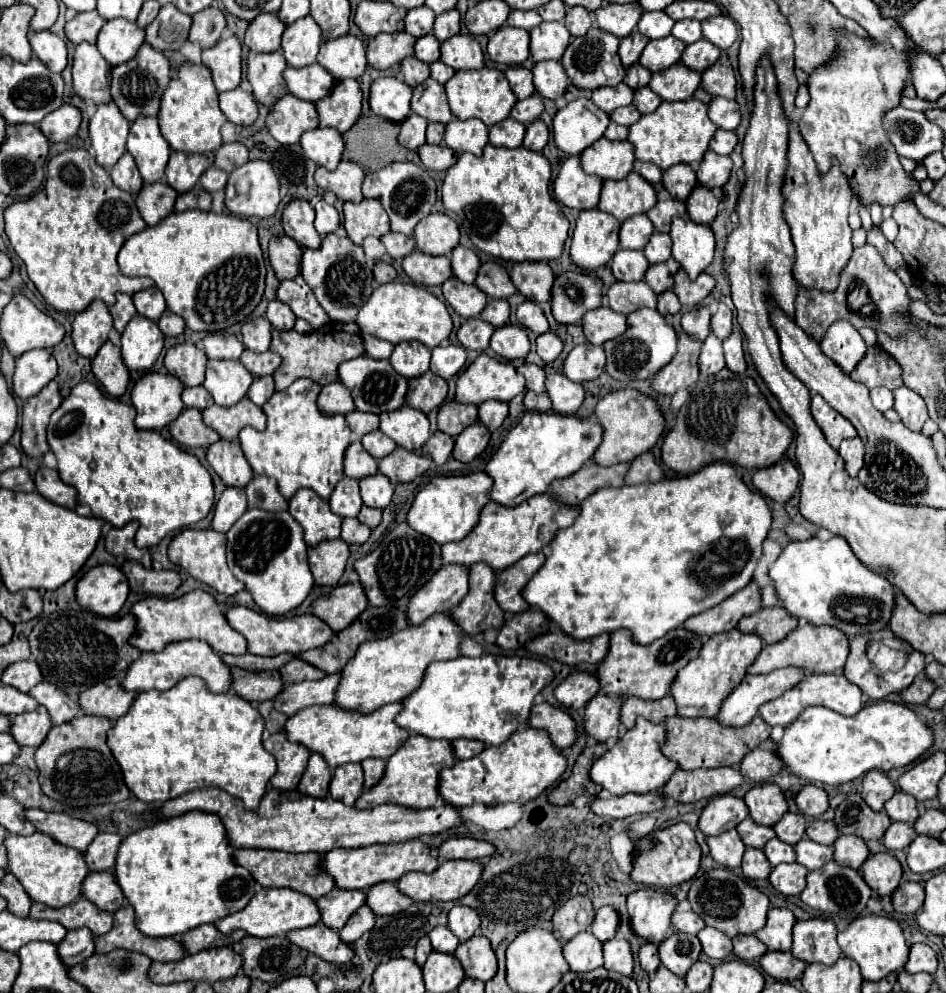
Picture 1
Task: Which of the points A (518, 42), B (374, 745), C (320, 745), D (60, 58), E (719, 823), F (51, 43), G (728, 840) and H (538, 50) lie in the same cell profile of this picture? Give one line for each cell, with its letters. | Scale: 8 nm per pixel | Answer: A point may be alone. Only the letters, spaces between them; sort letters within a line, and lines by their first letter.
A
B C
D F
E
G
H

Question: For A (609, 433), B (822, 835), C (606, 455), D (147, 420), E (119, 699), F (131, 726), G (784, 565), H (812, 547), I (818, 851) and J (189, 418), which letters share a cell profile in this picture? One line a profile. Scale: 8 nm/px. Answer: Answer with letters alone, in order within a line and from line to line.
A C
B
D
E
F
G H
I
J

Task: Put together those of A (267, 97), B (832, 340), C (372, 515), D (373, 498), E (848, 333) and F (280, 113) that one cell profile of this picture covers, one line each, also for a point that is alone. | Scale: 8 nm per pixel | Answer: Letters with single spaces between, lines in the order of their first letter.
A
B E
C
D
F

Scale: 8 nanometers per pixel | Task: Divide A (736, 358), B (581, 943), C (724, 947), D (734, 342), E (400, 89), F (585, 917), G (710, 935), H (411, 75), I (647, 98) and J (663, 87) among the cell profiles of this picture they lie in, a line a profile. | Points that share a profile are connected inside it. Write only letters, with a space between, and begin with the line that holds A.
A D
B
C G
E
F
H
I
J

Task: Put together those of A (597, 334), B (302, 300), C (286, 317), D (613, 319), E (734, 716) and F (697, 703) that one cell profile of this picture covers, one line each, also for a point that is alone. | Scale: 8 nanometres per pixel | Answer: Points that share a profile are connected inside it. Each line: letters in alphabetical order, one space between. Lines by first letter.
A D
B
C
E
F

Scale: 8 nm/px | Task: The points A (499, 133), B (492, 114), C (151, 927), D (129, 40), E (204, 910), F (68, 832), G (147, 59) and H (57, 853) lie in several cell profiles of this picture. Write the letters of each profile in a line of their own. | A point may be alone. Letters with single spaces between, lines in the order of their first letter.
A
B
C E
D
F
G
H

